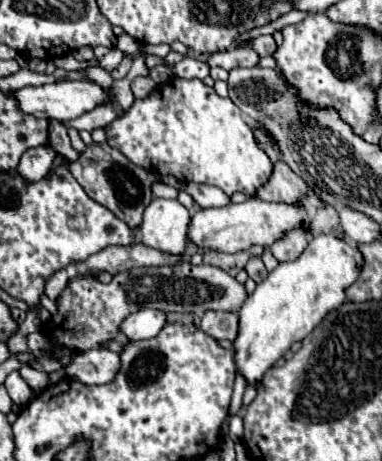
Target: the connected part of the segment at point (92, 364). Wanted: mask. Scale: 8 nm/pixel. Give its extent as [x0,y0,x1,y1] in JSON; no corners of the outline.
[65,349,121,385]

